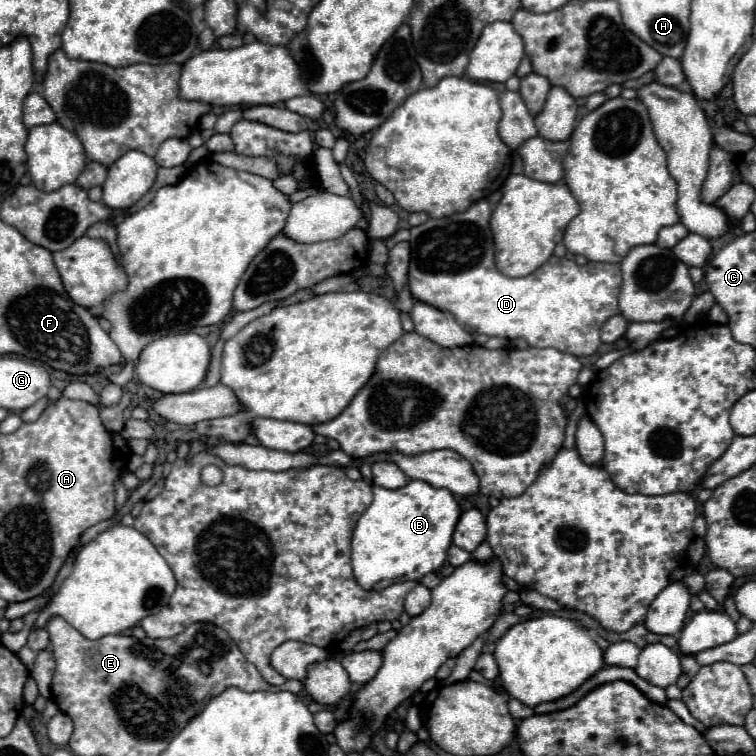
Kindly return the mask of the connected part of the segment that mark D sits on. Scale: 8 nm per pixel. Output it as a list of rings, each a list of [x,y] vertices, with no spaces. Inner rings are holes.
[[[489,200],[475,202],[467,212],[453,214],[451,218],[427,220],[425,224],[411,228],[413,256],[409,262],[409,290],[415,300],[425,302],[437,310],[451,312],[457,322],[471,334],[499,336],[499,338],[523,338],[533,348],[557,348],[573,356],[591,356],[597,352],[601,340],[601,324],[619,312],[617,296],[621,288],[619,264],[587,262],[579,266],[575,260],[551,256],[541,268],[523,278],[507,278],[495,268],[493,236],[489,218],[493,206]]]

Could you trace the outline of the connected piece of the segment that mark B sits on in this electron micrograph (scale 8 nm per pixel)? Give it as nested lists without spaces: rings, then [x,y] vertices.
[[[411,480],[407,482],[407,486],[397,490],[373,486],[373,494],[375,494],[373,504],[359,516],[357,526],[353,530],[351,560],[357,584],[365,590],[383,590],[395,582],[421,580],[425,574],[437,572],[447,558],[447,548],[453,542],[453,530],[461,514],[455,496],[445,488],[433,488],[421,480]]]

